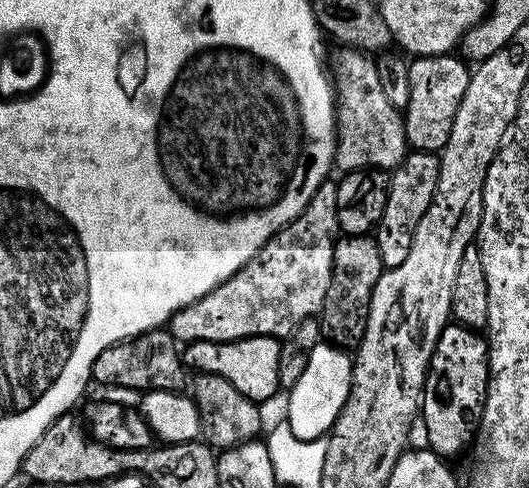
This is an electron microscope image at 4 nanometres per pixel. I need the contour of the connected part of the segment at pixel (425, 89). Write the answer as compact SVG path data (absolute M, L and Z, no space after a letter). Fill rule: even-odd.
M457 54L424 55L415 58L409 64L410 100L404 108L405 114L414 118L412 139L416 142L417 150L441 152L450 120L456 117L456 109L460 105L460 97L464 97L464 89L468 89L471 68ZM410 114L410 115L409 115ZM438 118L435 121L434 135L426 135L426 119Z

